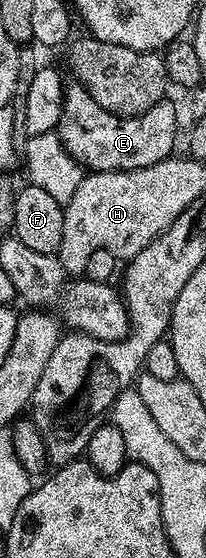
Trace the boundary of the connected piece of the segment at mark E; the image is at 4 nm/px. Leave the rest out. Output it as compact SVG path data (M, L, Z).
M78 84L66 85L61 99L61 115L55 131L63 148L86 171L102 174L103 172L119 172L120 170L138 170L151 164L159 164L163 159L174 153L173 145L177 142L177 110L164 100L155 104L142 115L125 118L123 115L112 114L102 105L97 104L87 91Z

